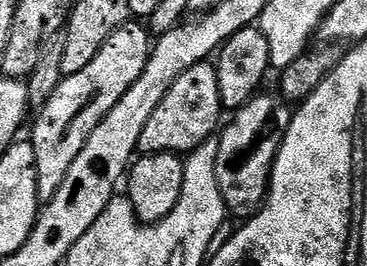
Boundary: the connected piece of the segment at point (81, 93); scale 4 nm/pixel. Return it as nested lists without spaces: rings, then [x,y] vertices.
[[[130,20],[112,33],[110,40],[102,44],[102,52],[98,52],[98,56],[94,56],[94,60],[90,60],[82,72],[65,74],[58,88],[54,88],[54,96],[50,96],[50,100],[46,100],[44,107],[35,115],[36,123],[35,118],[31,123],[30,141],[34,148],[41,203],[49,202],[54,192],[58,192],[66,172],[70,172],[70,164],[74,164],[78,152],[82,152],[86,140],[90,140],[90,132],[102,124],[102,116],[106,116],[106,112],[110,112],[110,108],[114,108],[114,104],[126,96],[130,84],[142,76],[149,53],[149,27]]]

